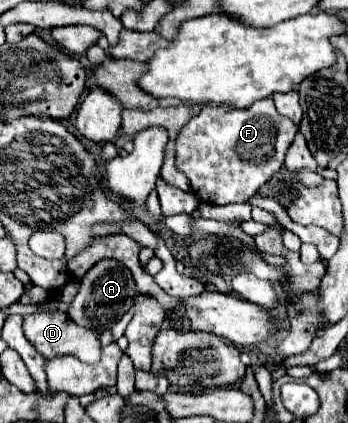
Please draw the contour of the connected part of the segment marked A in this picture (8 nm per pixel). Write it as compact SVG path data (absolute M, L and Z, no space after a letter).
M101 260L93 268L89 268L89 272L81 278L79 292L71 302L67 314L71 320L75 320L75 324L93 328L93 332L101 334L105 330L111 330L113 324L131 308L133 296L135 296L133 274L119 260Z

